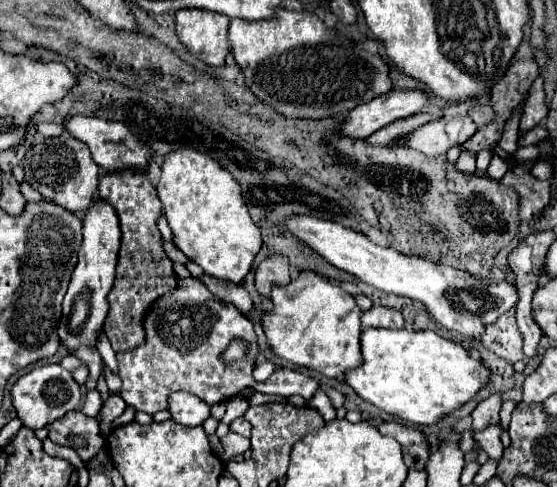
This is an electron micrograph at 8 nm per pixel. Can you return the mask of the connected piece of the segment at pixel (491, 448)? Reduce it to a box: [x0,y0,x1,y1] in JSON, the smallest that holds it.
[472,424,504,460]

